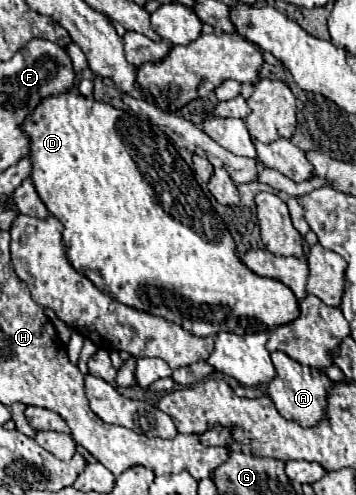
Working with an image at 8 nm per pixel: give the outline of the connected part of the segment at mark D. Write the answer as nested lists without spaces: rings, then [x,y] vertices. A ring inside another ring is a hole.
[[[65,92],[59,96],[45,98],[35,108],[35,112],[27,118],[27,122],[23,124],[23,130],[31,140],[31,146],[29,146],[31,154],[29,156],[33,162],[33,170],[31,170],[33,184],[37,188],[37,194],[45,202],[47,210],[63,224],[61,242],[63,242],[65,254],[67,254],[71,266],[79,274],[89,278],[101,292],[109,294],[111,298],[115,298],[117,302],[121,302],[125,306],[131,306],[135,310],[141,310],[141,312],[165,318],[167,322],[179,324],[181,328],[193,332],[195,336],[213,336],[221,330],[227,330],[233,334],[253,334],[253,332],[263,332],[263,324],[267,328],[275,328],[275,326],[287,324],[299,316],[299,302],[285,284],[281,284],[279,280],[273,280],[273,278],[257,276],[241,262],[241,258],[235,252],[235,240],[229,234],[225,222],[211,206],[207,194],[203,192],[203,188],[195,180],[193,170],[187,166],[187,162],[179,156],[179,152],[173,148],[173,144],[167,140],[167,136],[159,128],[151,126],[149,122],[141,120],[139,116],[131,116],[123,110],[117,110],[111,104],[97,102],[93,98],[85,98],[75,92]]]

